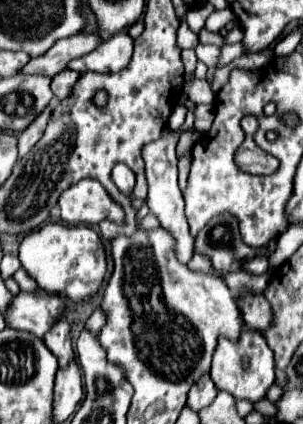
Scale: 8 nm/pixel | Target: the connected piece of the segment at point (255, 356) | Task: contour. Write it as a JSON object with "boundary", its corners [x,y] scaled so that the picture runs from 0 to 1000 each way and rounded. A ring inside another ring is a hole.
{"boundary":[[[799,776],[799,795],[785,795],[785,804],[733,795],[706,828],[693,884],[726,922],[752,922],[785,941],[818,941],[832,950],[865,941],[884,913],[904,903],[904,842],[878,814],[871,790],[832,776]]]}

